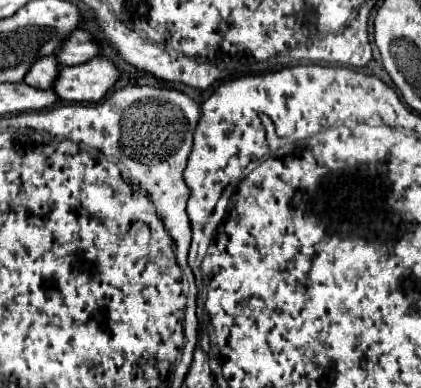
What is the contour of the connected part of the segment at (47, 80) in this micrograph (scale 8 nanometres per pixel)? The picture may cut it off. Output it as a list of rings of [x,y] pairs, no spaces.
[[[56,56],[40,58],[36,66],[32,66],[24,78],[28,86],[34,88],[52,88],[52,82],[56,82],[56,74],[60,74],[60,62],[56,62]]]

